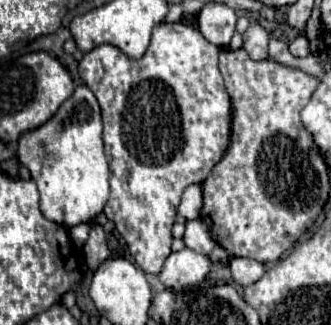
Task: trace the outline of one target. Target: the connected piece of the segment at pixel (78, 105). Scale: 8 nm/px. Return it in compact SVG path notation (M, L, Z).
M80 85L56 115L42 127L24 133L18 141L18 159L32 173L40 191L40 211L64 227L94 221L110 197L110 169L102 145L102 115L94 93Z

